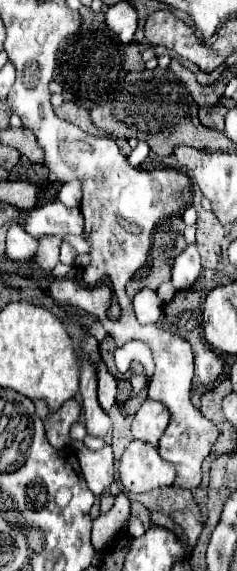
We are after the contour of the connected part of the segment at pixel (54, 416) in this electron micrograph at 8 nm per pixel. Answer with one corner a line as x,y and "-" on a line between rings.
43,399
35,401
37,413
41,417
41,421
45,423
45,431
47,431
47,439
51,445
55,445
57,449
65,447
71,443
69,437
69,427
79,419
81,413
81,405
75,399
65,401
57,411
49,411
47,403

